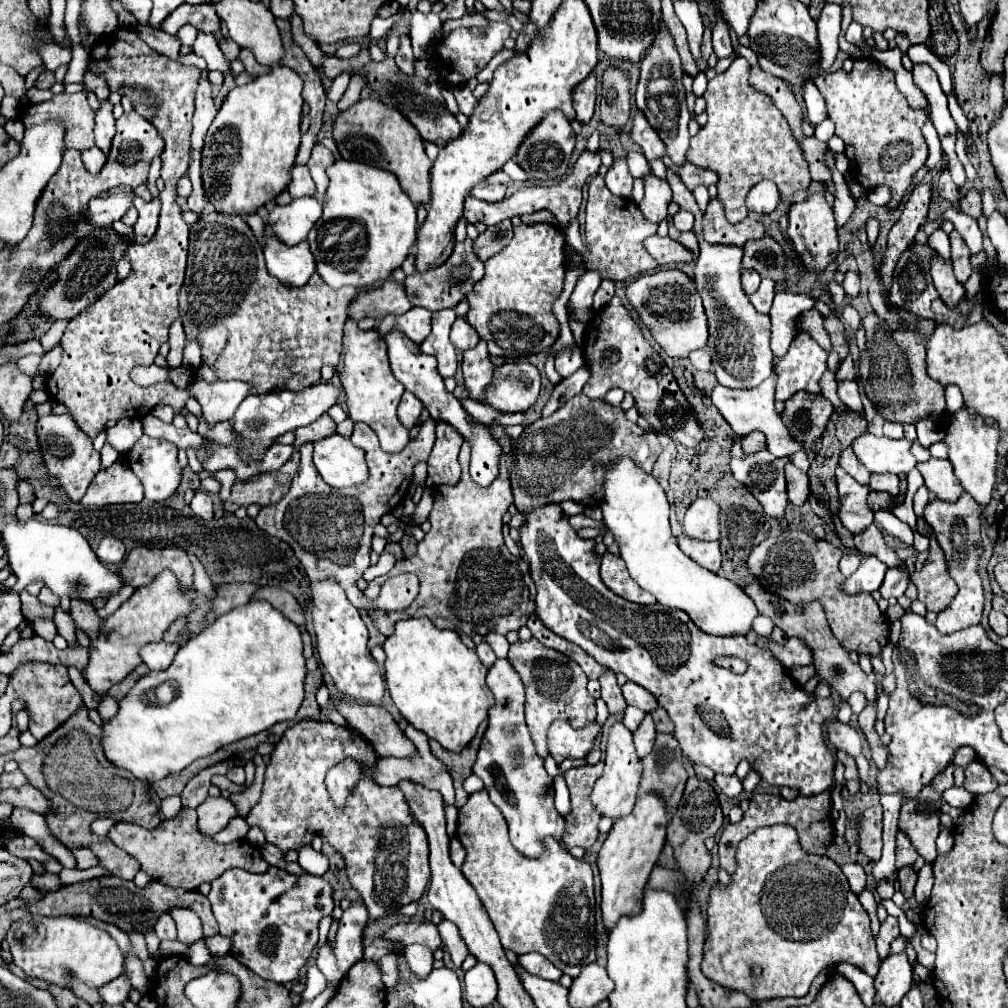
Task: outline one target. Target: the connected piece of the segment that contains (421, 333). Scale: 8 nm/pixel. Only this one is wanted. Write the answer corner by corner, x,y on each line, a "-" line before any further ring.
411,307
403,315
385,317
377,327
377,331
381,335
387,335
387,331
393,331
393,329
401,331
413,343
421,345
425,341
425,337
429,335
429,329
431,329
431,313
427,309
423,309
423,307

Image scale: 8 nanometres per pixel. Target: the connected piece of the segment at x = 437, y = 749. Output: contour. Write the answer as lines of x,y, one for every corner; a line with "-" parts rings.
485,723
481,725
481,729
479,729
479,733
475,735
475,739
473,739
459,755
445,751
437,741
429,741
429,743
431,743
431,753
433,753
437,759
441,759
441,761
449,767
453,779
463,779
463,781
465,781
465,779
471,775
471,767
473,767
473,763
475,763
475,757
477,757
477,749
479,749
483,731
485,731

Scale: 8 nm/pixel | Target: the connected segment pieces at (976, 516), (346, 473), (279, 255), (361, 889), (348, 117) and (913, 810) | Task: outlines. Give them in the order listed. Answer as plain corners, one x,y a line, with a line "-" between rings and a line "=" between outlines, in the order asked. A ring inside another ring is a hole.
967,493
959,497
955,503
945,503
939,499
933,499
925,507
925,521
933,527
933,533
945,553
945,561
949,563
949,577
957,583
959,591
951,603
949,609
941,611
937,615
935,627
941,633
955,633
959,629
971,627
981,623
981,613
983,613
983,585
979,577
979,559
983,555
983,545
981,545
981,505
977,505
=
337,433
313,443
313,463
323,481
337,489
359,485
369,475
363,449
=
267,233
265,261
271,277
277,277
277,281
293,287
303,287
315,271
315,259
309,251
307,241
287,247
271,233
=
299,721
289,731
285,731
281,741
275,745
271,761
267,763
261,799
251,807
245,821
251,827
259,827
265,833
265,841
279,847
283,853
299,851
301,847
311,845
313,837
325,837
329,845
343,855
349,869
347,875
351,887
367,905
369,915
377,919
383,917
387,911
397,911
407,903
419,901
429,883
429,847
425,831
421,829
421,825
417,825
417,821
413,821
401,789
383,787
373,781
369,773
369,769
373,767
373,757
377,757
373,747
345,725
337,725
331,721
-
343,759
355,759
359,763
361,777
351,789
345,805
335,807
325,785
325,775
333,765
=
379,99
359,101
345,113
339,113
333,129
333,139
343,159
391,171
415,205
427,205
431,201
433,161
425,155
417,129
413,129
413,125
409,125
409,121
397,109
387,107
=
927,785
915,799
905,801
901,807
899,829
911,839
913,847
925,859
925,863
933,863
937,857
935,839
941,827
941,803
941,795
933,791
931,785

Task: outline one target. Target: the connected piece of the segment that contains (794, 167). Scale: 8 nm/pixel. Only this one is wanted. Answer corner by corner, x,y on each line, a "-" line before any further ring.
737,57
731,67
709,81
707,91
703,93
707,101
709,121
701,131
691,137
691,147
687,151
687,161
711,169
719,175
717,197
723,203
725,217
731,223
743,221
748,216
746,197
753,183
763,179
773,181
779,187
783,203
787,207
797,201
805,201
809,195
811,175
799,143
789,131
789,125
781,111
773,105
771,97
753,89
749,85
749,63
743,57

